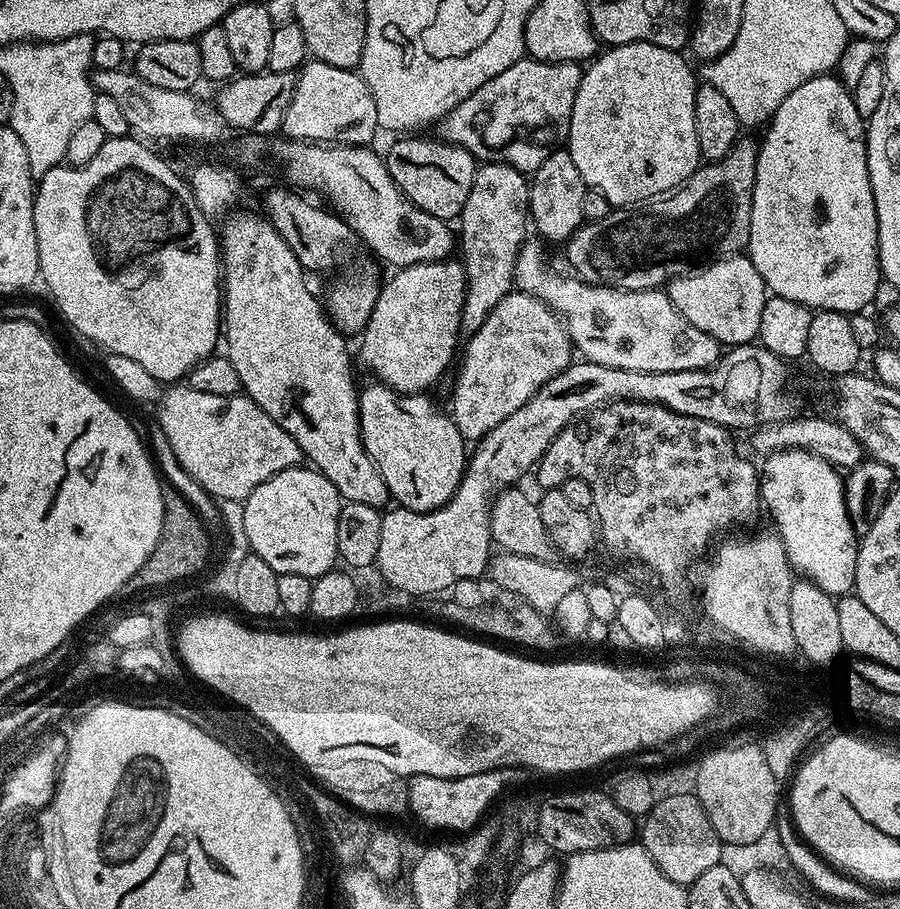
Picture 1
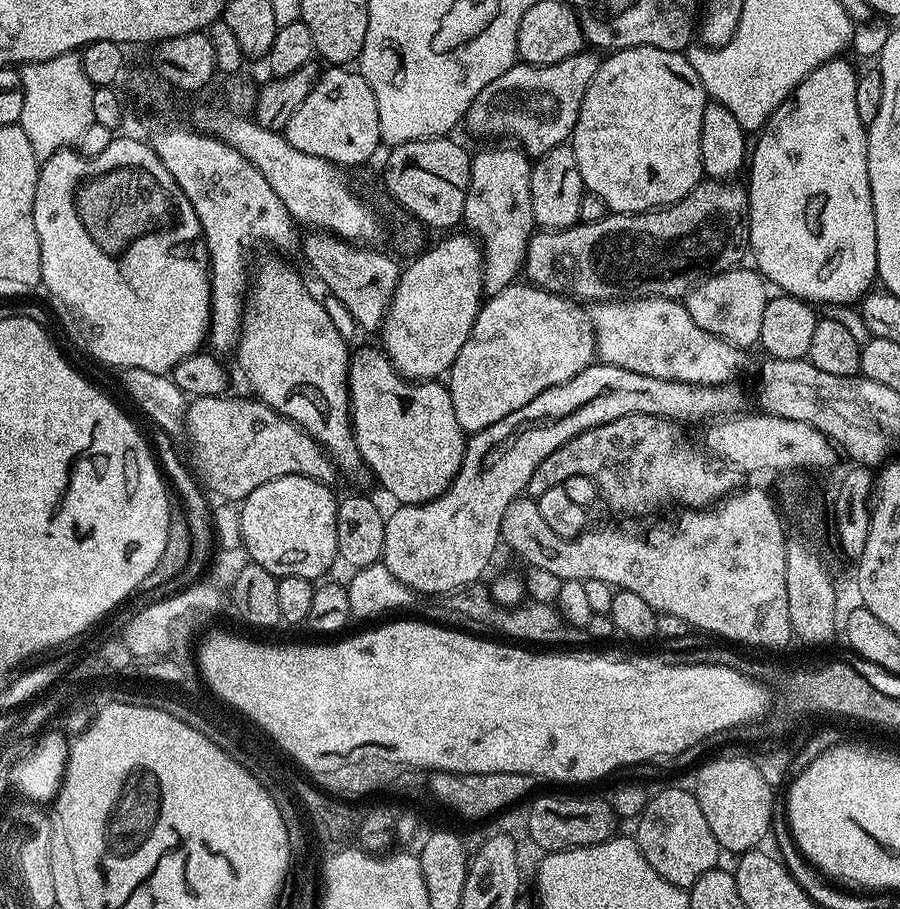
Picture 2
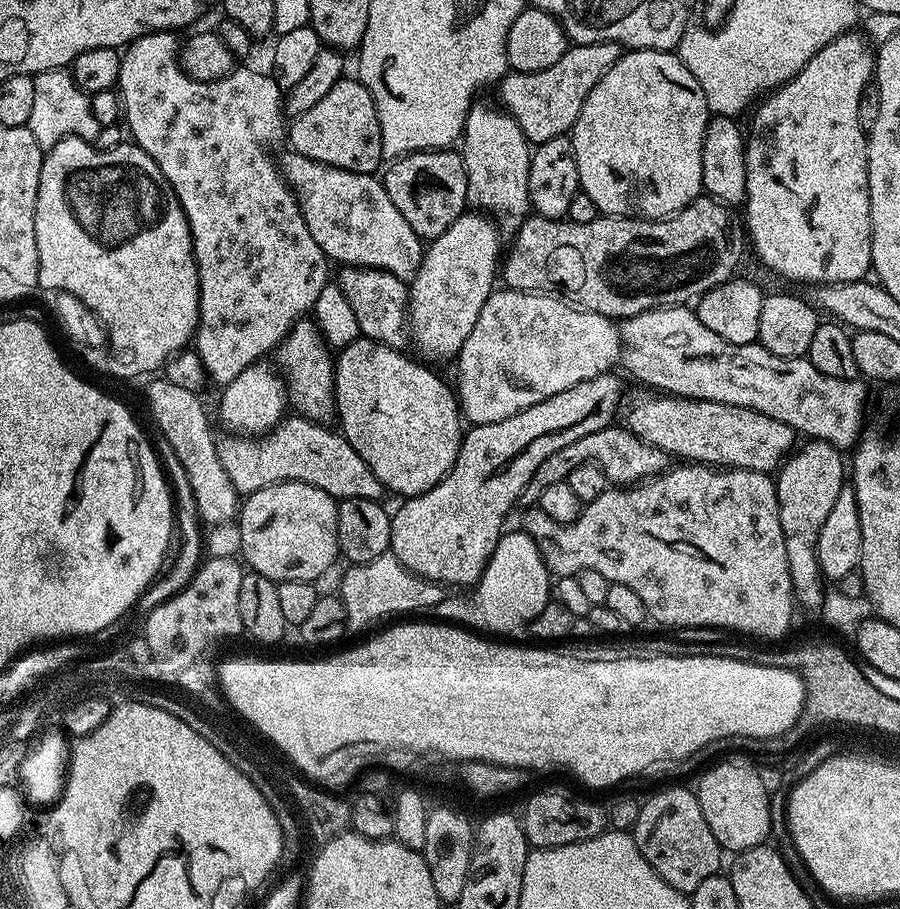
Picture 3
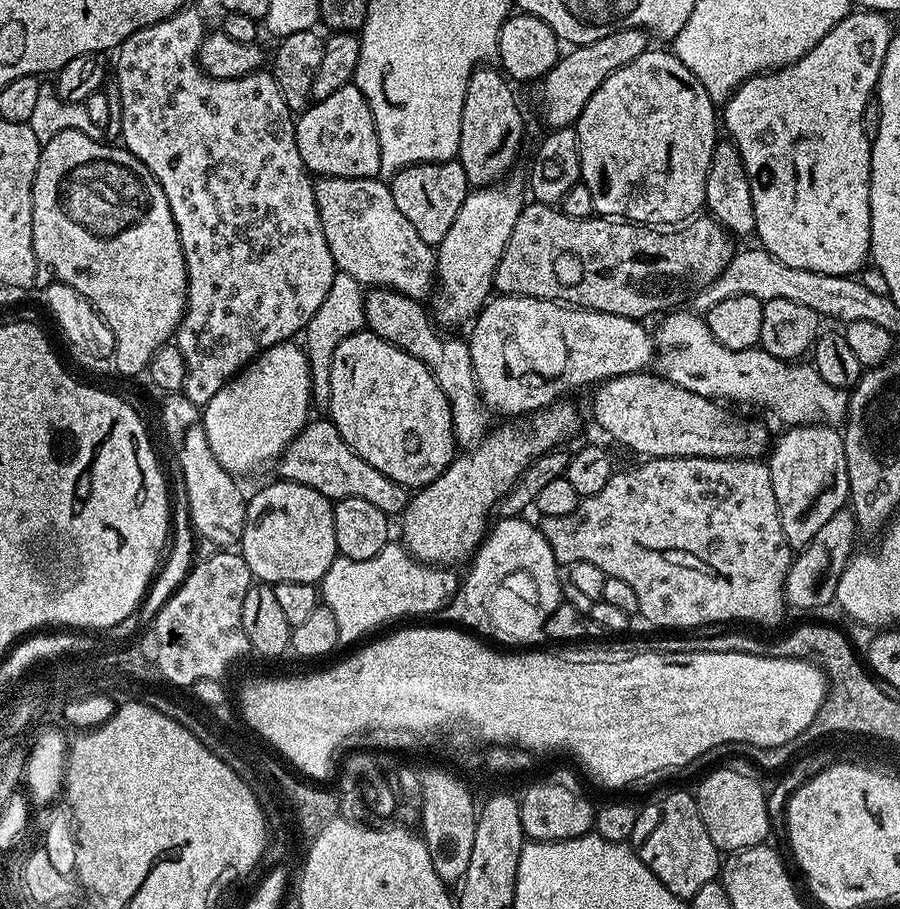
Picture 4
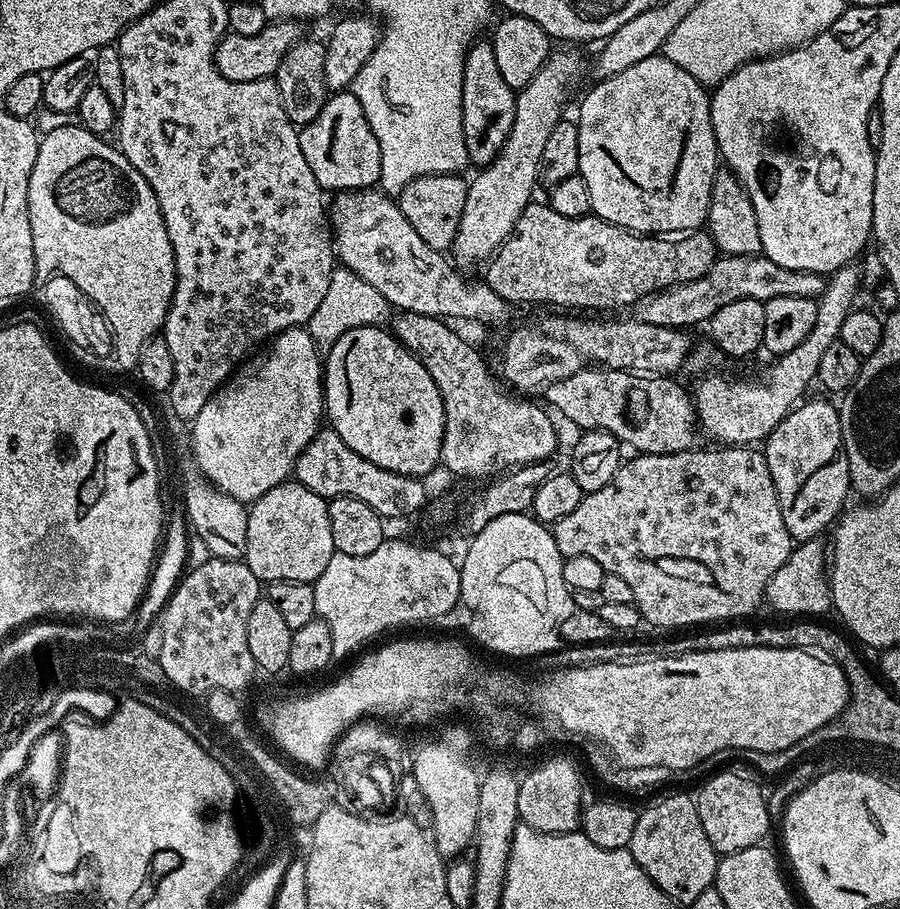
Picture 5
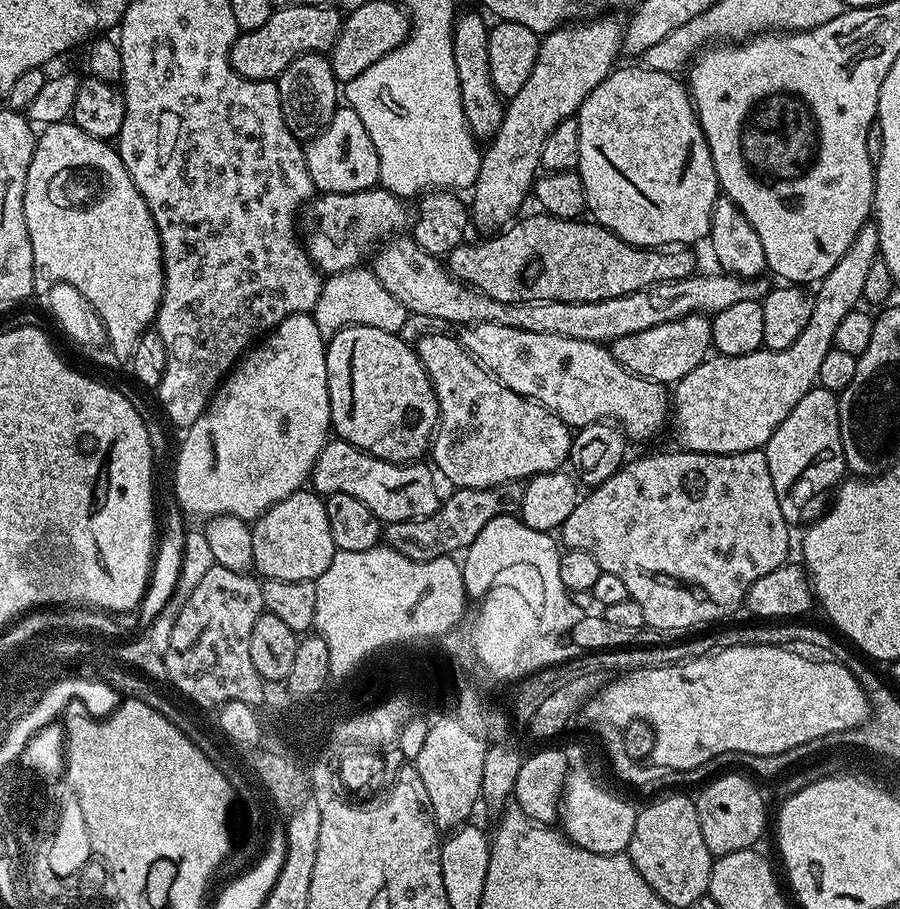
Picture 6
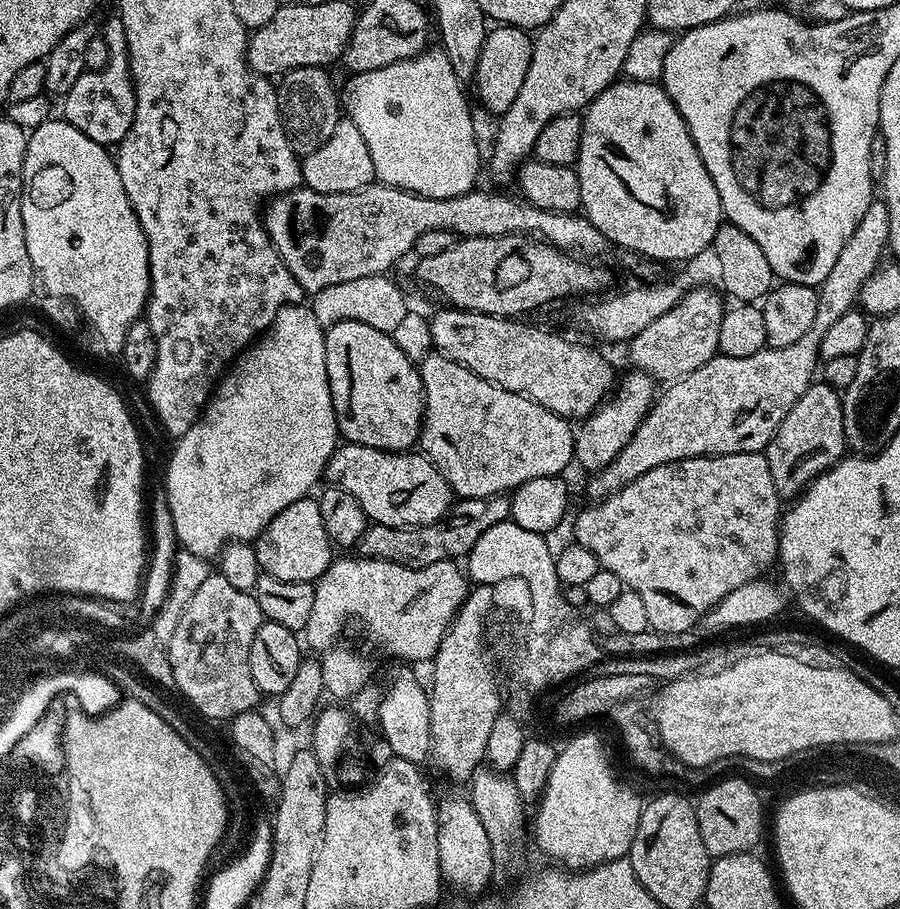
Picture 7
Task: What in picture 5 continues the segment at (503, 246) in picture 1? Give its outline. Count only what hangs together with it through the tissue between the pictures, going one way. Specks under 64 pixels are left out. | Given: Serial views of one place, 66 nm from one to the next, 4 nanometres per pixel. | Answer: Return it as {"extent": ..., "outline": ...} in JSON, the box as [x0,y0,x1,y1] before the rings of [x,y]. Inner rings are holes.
{"extent":[462,38,516,165],"outline":[[[477,38],[468,48],[462,66],[462,130],[468,159],[473,165],[486,165],[500,153],[510,126],[514,126],[515,105],[516,92],[506,86],[506,78],[498,71],[491,39]]]}

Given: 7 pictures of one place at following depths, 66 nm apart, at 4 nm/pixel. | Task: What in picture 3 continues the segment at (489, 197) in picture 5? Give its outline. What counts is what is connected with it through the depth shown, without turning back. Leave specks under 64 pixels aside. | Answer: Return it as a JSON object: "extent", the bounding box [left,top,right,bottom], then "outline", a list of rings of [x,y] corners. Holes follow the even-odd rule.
{"extent":[408,210,502,361],"outline":[[[468,210],[427,245],[424,260],[408,290],[410,340],[421,357],[451,361],[460,355],[462,342],[474,330],[474,322],[478,322],[478,314],[482,314],[482,306],[486,306],[486,298],[494,290],[492,283],[498,280],[500,240],[502,233],[491,216]]]}

